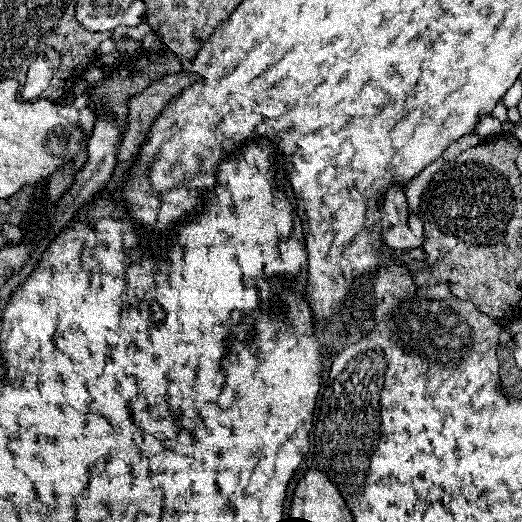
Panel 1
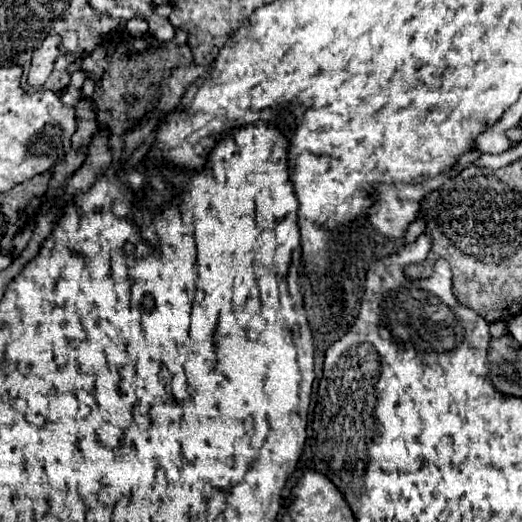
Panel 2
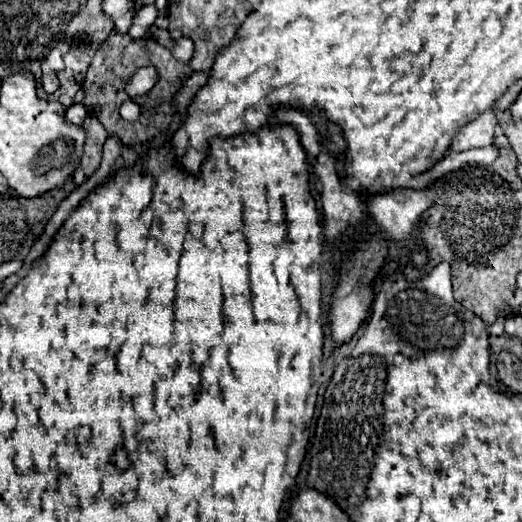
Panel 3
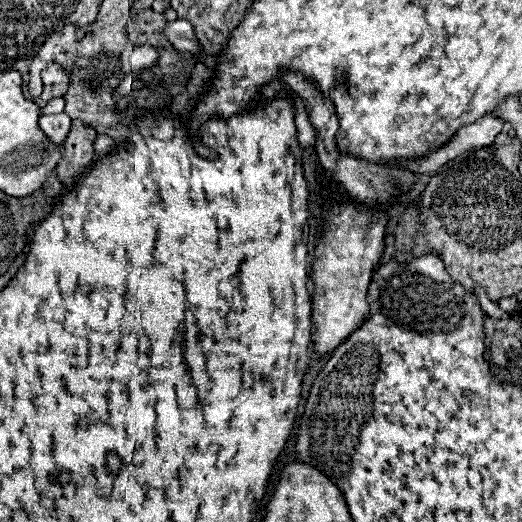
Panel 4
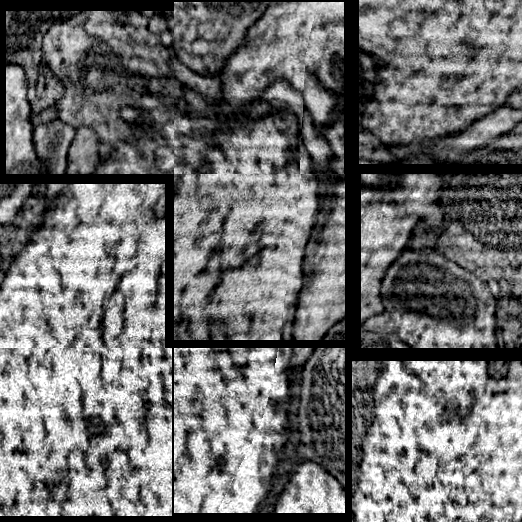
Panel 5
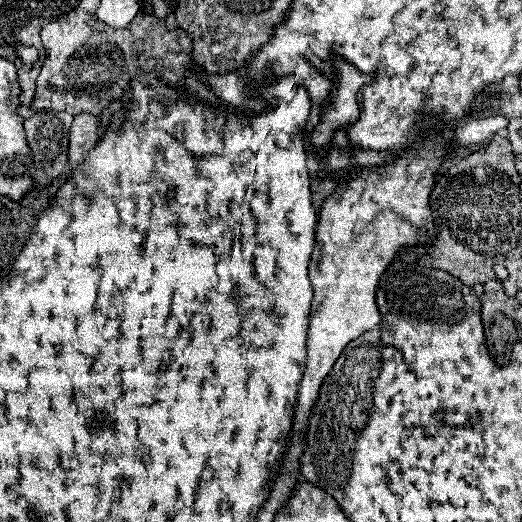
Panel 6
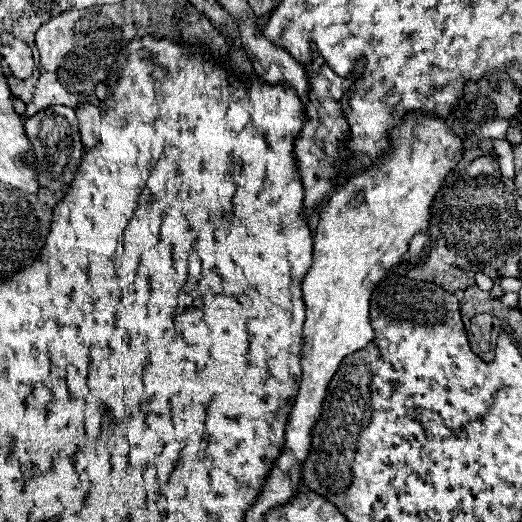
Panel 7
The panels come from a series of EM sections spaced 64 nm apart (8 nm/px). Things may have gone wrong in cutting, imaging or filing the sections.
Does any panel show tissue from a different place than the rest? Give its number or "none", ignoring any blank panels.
none

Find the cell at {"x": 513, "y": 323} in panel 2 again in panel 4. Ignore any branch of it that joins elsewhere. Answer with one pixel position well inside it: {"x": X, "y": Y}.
{"x": 491, "y": 309}

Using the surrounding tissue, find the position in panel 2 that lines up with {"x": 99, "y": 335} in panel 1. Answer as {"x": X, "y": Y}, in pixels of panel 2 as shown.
{"x": 93, "y": 326}

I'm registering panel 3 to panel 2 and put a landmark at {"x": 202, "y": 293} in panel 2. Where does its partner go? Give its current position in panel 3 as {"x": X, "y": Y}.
{"x": 208, "y": 293}

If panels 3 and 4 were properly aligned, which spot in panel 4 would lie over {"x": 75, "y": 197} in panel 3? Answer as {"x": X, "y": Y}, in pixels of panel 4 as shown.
{"x": 58, "y": 196}

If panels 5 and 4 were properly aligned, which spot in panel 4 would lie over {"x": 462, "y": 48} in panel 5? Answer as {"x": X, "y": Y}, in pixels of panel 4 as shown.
{"x": 434, "y": 55}

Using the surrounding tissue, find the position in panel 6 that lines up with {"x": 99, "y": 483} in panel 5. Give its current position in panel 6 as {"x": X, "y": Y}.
{"x": 104, "y": 477}

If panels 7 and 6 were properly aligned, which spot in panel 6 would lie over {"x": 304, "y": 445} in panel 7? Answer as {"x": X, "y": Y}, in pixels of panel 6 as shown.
{"x": 305, "y": 439}

